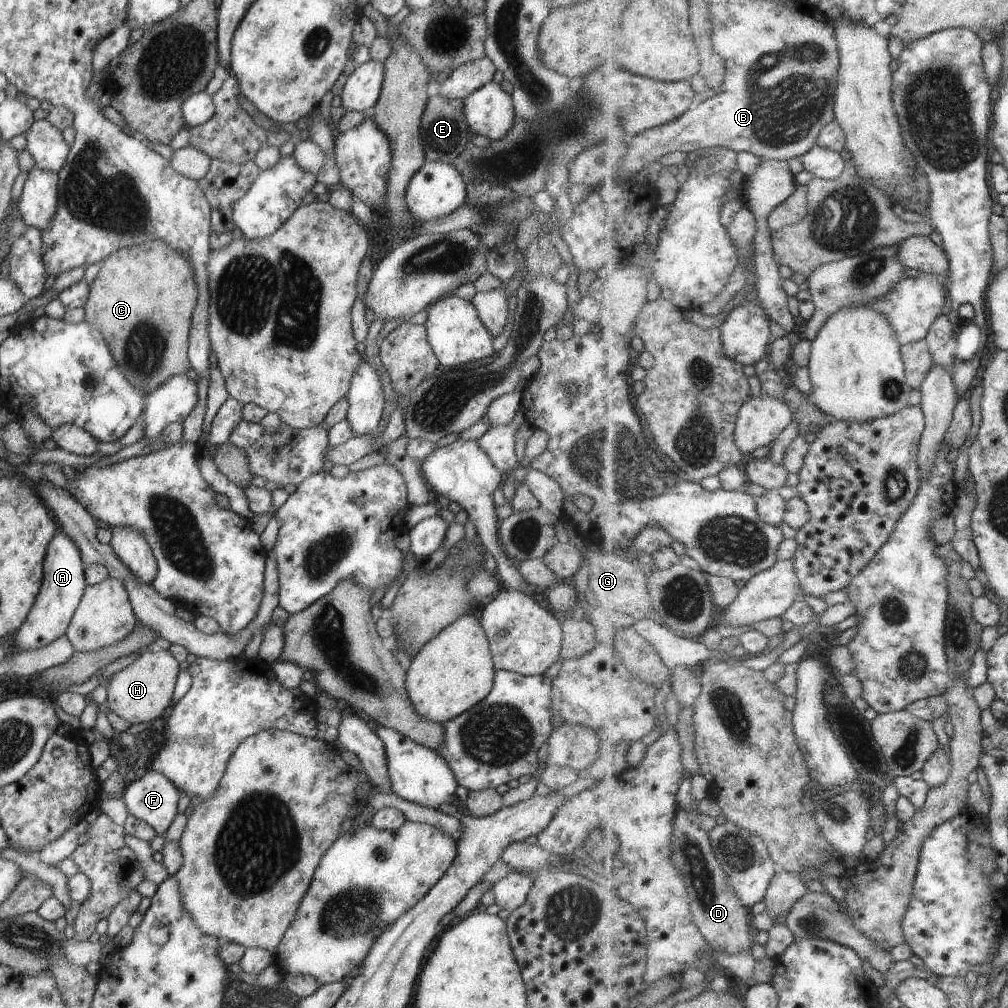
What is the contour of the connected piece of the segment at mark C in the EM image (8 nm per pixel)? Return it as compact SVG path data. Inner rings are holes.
M145 241L142 245L133 245L127 248L123 247L112 252L109 256L106 256L102 265L98 268L95 278L89 284L88 297L82 306L84 310L83 321L101 333L103 340L107 343L107 348L111 353L112 360L121 368L120 373L134 385L135 388L140 389L143 396L155 390L159 385L162 385L170 376L183 374L190 368L186 352L191 313L197 298L197 289L192 280L192 276L193 271L190 264L170 246L167 246L161 241Z

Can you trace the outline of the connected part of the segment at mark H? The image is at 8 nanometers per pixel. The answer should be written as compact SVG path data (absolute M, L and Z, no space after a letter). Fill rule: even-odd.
M154 648L144 651L133 662L119 670L106 687L106 704L111 712L123 718L127 724L143 724L162 719L171 705L171 693L179 663L167 649Z

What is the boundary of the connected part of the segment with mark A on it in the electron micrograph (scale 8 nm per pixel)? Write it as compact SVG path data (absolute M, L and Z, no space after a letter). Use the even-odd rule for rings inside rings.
M57 527L46 545L39 590L19 628L13 633L18 650L38 649L63 635L85 587L84 569L78 548L70 537Z

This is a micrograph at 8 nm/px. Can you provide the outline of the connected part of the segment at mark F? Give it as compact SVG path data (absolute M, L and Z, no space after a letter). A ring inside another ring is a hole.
M149 770L140 778L127 781L119 796L129 815L146 822L161 835L177 812L177 792L175 785L165 776Z

